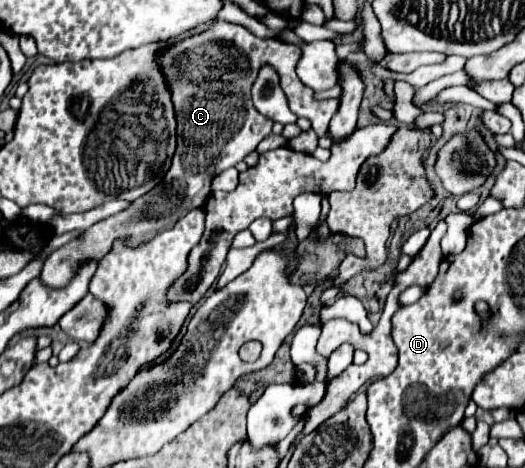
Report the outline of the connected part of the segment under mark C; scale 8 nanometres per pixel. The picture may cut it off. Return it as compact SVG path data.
M218 21L206 33L184 39L166 49L160 59L162 71L166 71L166 79L170 81L178 121L178 147L172 157L172 165L164 179L152 191L132 201L128 209L98 221L78 239L62 245L46 259L40 279L50 289L66 287L82 263L96 259L100 261L106 253L110 253L114 241L124 241L128 247L148 243L158 233L174 227L182 215L206 203L212 179L224 169L240 163L272 131L272 119L260 115L250 97L252 83L256 81L262 65L276 69L280 87L288 99L288 107L298 117L308 117L314 131L320 135L314 157L320 161L328 161L330 157L328 149L333 144L332 140L322 135L326 135L328 123L338 111L338 99L316 101L314 91L310 91L310 87L298 79L294 71L298 63L298 47L282 43L280 39L258 39L242 25Z

